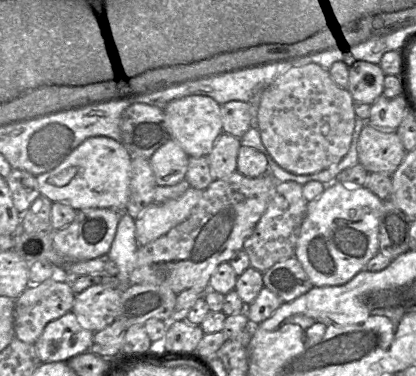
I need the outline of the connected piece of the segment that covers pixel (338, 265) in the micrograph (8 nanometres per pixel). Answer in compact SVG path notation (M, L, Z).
M338 181L327 185L323 193L315 200L307 203L306 215L301 225L299 237L296 244L294 257L301 263L308 278L314 287L343 285L351 280L358 272L363 270L366 264L379 252L379 216L382 200L364 186L346 186Z

